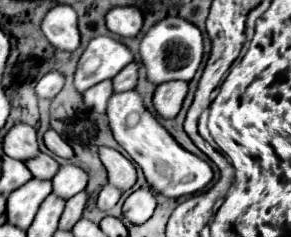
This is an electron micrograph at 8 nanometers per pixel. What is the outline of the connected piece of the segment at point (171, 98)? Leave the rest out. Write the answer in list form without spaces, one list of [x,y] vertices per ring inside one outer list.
[[[182,80],[164,82],[164,84],[156,86],[152,104],[162,118],[176,118],[176,114],[182,108],[186,92],[188,92],[188,82],[182,82]]]

